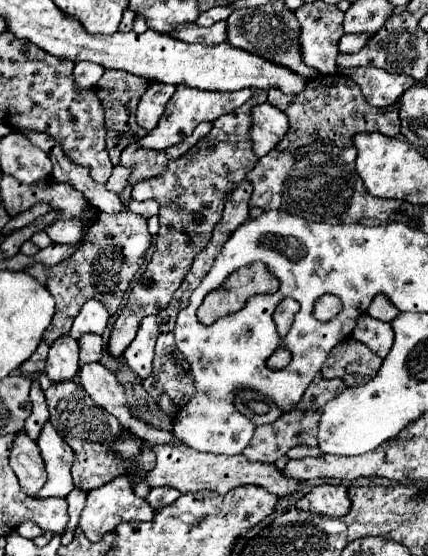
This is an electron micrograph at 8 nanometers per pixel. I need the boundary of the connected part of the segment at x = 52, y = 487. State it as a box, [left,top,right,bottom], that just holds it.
[34,423,74,499]

